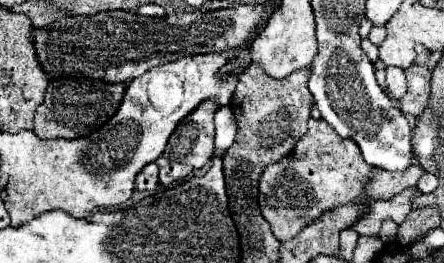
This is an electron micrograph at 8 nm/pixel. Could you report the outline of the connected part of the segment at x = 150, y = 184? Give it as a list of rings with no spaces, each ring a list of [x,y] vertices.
[[[155,162],[147,164],[135,178],[135,190],[155,190],[159,184],[157,172],[159,172],[159,168]]]

